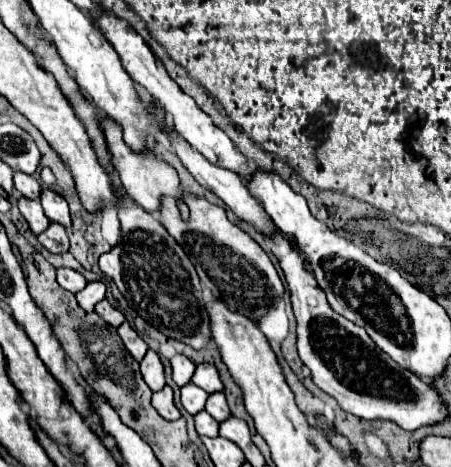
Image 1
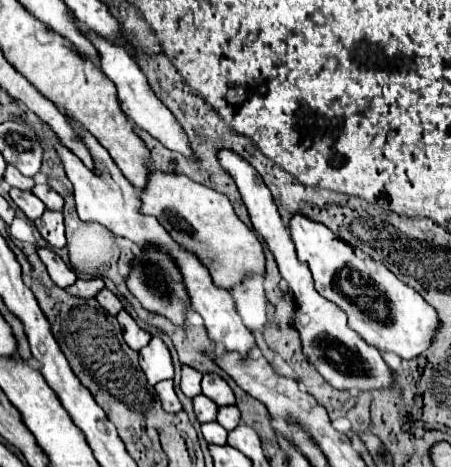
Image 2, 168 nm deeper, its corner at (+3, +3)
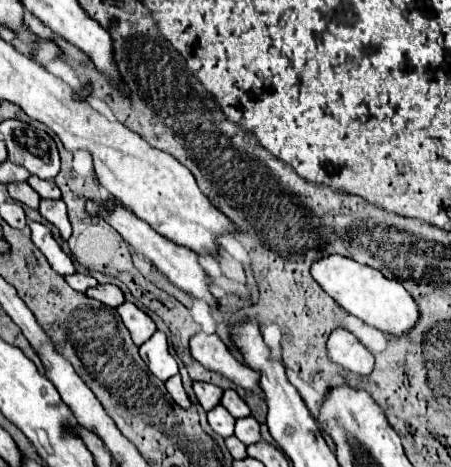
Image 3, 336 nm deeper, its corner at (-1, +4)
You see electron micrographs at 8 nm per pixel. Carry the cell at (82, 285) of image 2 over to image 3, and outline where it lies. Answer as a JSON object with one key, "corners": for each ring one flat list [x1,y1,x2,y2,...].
{"corners":[[73,274,73,276,67,276,65,282,67,282,73,290,77,290,77,292,87,292,87,288,93,288,93,286,99,284,93,276,85,276,85,274]]}

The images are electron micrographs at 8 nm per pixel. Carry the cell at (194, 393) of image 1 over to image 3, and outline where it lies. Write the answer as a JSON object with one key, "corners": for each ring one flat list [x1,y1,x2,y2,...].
{"corners":[[217,404,211,412,207,412,207,420,209,420,209,426,223,438,233,434,233,416,229,416,229,412,225,412,221,404]]}

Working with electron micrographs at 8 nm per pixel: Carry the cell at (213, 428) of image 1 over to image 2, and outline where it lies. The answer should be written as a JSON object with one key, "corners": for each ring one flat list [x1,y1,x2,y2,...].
{"corners":[[203,423,201,431,203,431,203,437,207,439,207,443,211,443,211,445,225,445,227,443,227,431,217,423]]}

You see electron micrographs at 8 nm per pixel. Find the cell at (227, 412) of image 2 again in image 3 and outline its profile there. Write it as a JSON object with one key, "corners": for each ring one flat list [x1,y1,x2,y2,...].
{"corners":[[247,416,247,418,237,418,235,420,235,436,243,442,243,444,253,444,253,442,259,442,261,436,259,436,259,424,253,416]]}

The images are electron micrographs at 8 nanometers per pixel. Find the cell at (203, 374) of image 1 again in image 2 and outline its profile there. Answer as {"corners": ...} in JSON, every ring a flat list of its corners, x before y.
{"corners":[[205,375,203,377,203,393,215,401,219,407,225,405,235,405,235,395,231,391,231,387,227,385,225,379,221,379,219,375]]}

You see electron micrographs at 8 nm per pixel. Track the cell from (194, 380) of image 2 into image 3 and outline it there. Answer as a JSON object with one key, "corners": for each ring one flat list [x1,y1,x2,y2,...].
{"corners":[[193,382,193,392,195,392,199,404,205,410,211,410,213,406,219,404,223,390,219,386,215,386,215,384,209,384,209,382]]}

